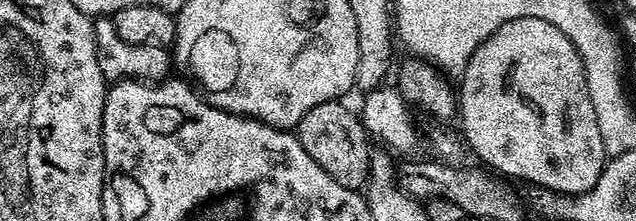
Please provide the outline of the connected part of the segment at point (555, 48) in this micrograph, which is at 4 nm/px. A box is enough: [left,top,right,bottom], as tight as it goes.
[458,17,606,195]

